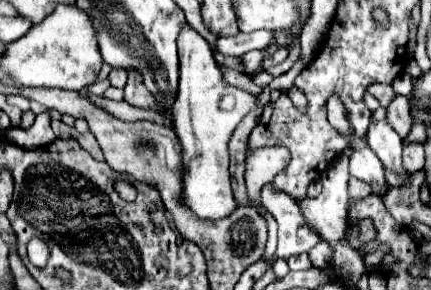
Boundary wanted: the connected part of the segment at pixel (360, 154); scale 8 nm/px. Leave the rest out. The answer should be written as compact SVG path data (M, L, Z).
M353 136L351 146L355 148L351 154L351 160L349 160L351 176L369 184L373 194L377 194L381 188L387 186L387 178L385 178L385 170L383 170L381 160L369 150L369 146L363 138Z

